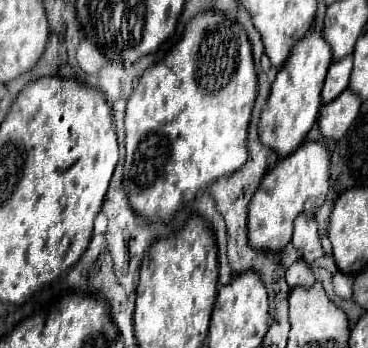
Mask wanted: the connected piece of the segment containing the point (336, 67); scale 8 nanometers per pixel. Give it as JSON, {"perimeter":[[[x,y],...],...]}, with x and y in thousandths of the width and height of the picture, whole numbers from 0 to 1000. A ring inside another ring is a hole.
{"perimeter":[[[935,164],[929,175],[908,175],[897,187],[891,216],[886,216],[886,239],[875,256],[875,290],[880,296],[897,296],[946,250],[951,210],[957,210],[957,164]]]}

